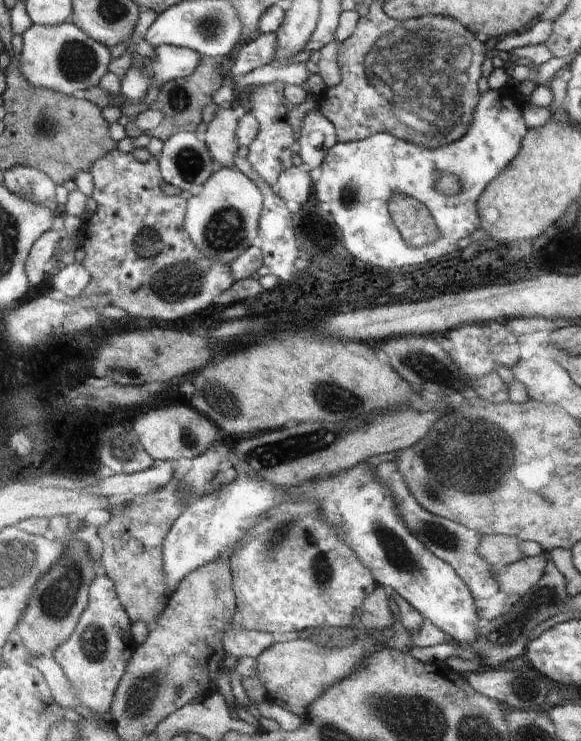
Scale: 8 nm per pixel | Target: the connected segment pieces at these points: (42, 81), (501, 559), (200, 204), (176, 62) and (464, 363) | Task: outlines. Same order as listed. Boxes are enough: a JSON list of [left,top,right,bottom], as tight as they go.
[[16,21,112,97],[480,535,524,570],[184,167,263,265],[119,44,202,102],[447,322,520,378]]

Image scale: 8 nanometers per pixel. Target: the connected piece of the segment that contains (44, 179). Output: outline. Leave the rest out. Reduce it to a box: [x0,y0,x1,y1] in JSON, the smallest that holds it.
[4,166,56,210]

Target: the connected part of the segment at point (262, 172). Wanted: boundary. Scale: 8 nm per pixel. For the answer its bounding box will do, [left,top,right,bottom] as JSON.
[241,84,294,189]

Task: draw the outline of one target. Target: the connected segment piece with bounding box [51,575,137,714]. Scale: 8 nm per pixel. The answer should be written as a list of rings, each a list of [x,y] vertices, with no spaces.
[[[95,575],[88,586],[88,606],[78,619],[72,636],[51,654],[75,689],[79,701],[91,712],[108,712],[137,644],[130,632],[130,616],[106,575]]]

